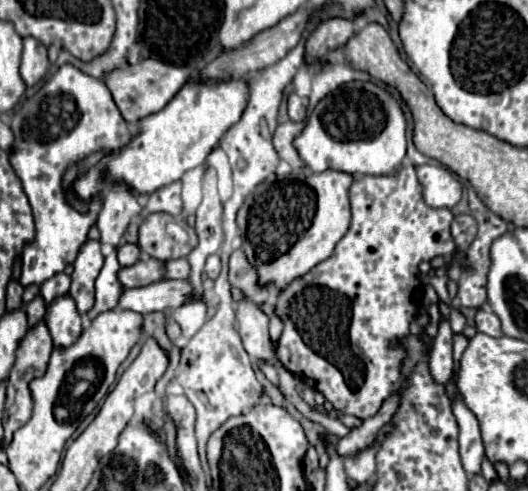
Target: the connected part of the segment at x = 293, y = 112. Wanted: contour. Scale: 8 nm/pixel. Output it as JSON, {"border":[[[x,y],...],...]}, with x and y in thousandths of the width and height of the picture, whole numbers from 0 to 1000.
{"border":[[[549,193],[545,198],[545,234],[553,246],[576,246],[580,242],[580,218],[583,218],[583,202],[568,202],[564,193]]]}

